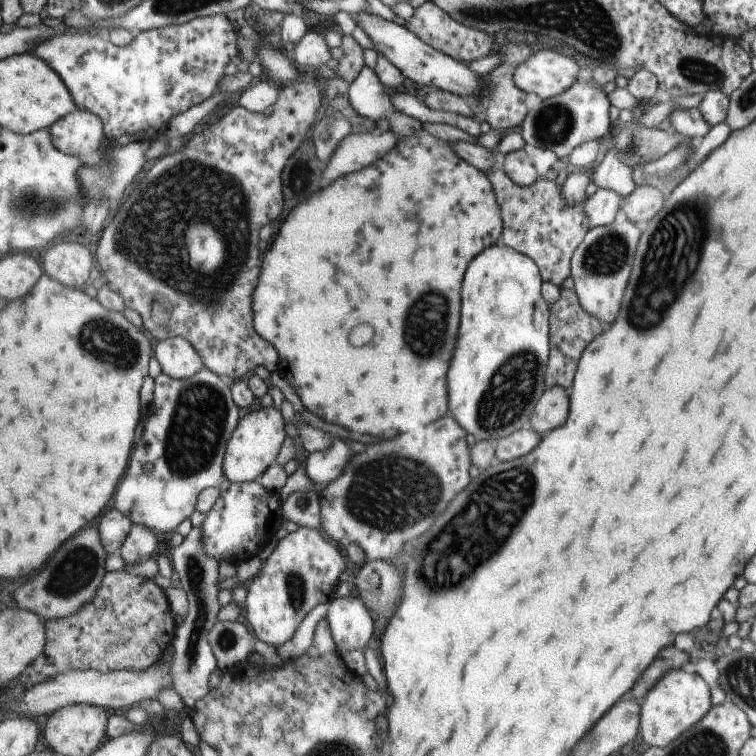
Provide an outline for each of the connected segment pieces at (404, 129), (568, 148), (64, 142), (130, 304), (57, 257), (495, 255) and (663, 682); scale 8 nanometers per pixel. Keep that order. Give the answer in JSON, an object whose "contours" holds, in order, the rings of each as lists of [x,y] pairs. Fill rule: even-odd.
{"contours":[[[[364,65],[349,88],[349,98],[354,110],[375,123],[389,124],[397,136],[421,132],[421,123],[403,112],[395,110],[389,93],[374,68]]],[[[588,76],[584,80],[579,79],[565,93],[543,100],[538,112],[529,112],[521,126],[525,147],[540,146],[555,152],[560,160],[566,160],[577,146],[581,146],[581,142],[603,136],[609,130],[609,102],[596,85],[589,84]]],[[[76,108],[49,129],[59,150],[81,158],[97,152],[106,136],[102,118],[81,108]]],[[[315,83],[295,84],[279,90],[273,112],[267,116],[237,106],[229,109],[213,124],[202,125],[185,146],[165,153],[143,180],[137,184],[135,192],[139,198],[127,200],[119,210],[119,216],[102,232],[96,253],[99,270],[104,272],[106,282],[125,298],[127,308],[133,308],[145,320],[145,332],[156,342],[183,337],[197,350],[209,370],[229,379],[248,378],[257,366],[264,366],[270,372],[278,372],[281,358],[278,350],[258,333],[254,325],[254,309],[251,306],[257,278],[261,272],[261,250],[259,234],[265,224],[271,224],[283,214],[282,174],[287,161],[301,146],[307,132],[317,120],[319,108],[325,103],[323,91]],[[177,188],[219,188],[219,190],[177,190]]],[[[77,238],[63,240],[41,254],[45,274],[68,287],[83,286],[95,266],[93,254]]],[[[497,243],[489,249],[485,249],[479,258],[475,257],[475,262],[467,269],[467,278],[463,282],[463,326],[459,328],[459,346],[455,348],[455,358],[451,360],[451,370],[447,372],[447,382],[449,382],[448,403],[451,414],[457,422],[477,441],[491,441],[496,443],[500,438],[505,438],[514,432],[530,426],[531,417],[535,407],[543,393],[549,388],[546,381],[546,372],[552,354],[552,330],[550,325],[550,303],[543,296],[542,286],[544,283],[542,271],[538,263],[531,257],[521,254],[518,250],[508,247],[505,244]]],[[[682,669],[667,671],[657,682],[643,694],[639,708],[639,736],[649,747],[663,748],[684,733],[691,725],[700,722],[701,717],[711,708],[710,687],[696,673],[685,673]]]]}

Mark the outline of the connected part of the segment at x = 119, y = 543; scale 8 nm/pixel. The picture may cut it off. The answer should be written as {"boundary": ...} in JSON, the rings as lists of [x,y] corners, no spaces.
{"boundary":[[[118,508],[108,510],[99,519],[98,529],[102,535],[103,546],[109,555],[117,555],[122,551],[123,543],[127,540],[131,528],[133,528],[132,520]]]}

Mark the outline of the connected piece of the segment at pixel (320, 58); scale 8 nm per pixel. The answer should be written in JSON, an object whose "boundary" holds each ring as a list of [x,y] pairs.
{"boundary":[[[312,27],[296,43],[290,57],[295,64],[301,67],[305,68],[305,66],[309,65],[318,69],[330,65],[336,58],[336,53],[328,48],[323,30]]]}

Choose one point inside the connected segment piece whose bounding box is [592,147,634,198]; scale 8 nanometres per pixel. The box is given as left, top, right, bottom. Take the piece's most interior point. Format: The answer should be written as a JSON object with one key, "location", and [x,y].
{"location":[611,174]}

